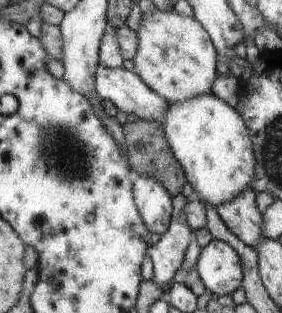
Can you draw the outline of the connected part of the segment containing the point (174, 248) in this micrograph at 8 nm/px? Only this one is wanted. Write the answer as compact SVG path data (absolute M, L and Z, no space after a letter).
M182 194L172 199L172 217L166 233L159 241L148 245L146 255L153 262L153 282L166 290L173 285L175 275L183 264L187 249L195 231L189 228L185 218L184 208L188 203Z

